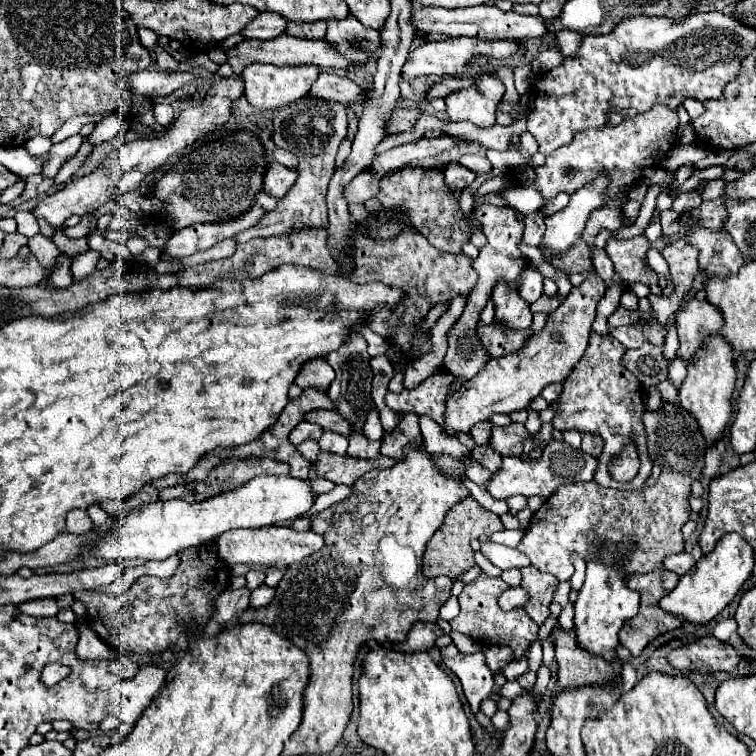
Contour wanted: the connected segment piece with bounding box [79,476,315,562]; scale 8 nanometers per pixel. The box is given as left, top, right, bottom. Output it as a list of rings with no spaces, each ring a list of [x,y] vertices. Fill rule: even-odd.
[[[255,476],[253,480],[237,486],[235,490],[227,490],[223,494],[215,494],[203,502],[183,502],[183,500],[157,500],[153,504],[143,504],[135,510],[131,510],[125,518],[119,518],[119,526],[111,532],[99,534],[95,542],[85,542],[79,546],[79,560],[99,558],[99,560],[127,560],[127,558],[141,558],[141,560],[165,560],[185,548],[201,546],[211,540],[215,540],[219,534],[233,530],[233,528],[263,528],[273,526],[277,522],[293,520],[301,514],[305,514],[315,502],[315,494],[311,492],[311,486],[305,480],[297,480],[291,476]]]

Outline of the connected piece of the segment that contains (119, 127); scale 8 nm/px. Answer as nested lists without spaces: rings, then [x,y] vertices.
[[[113,114],[113,116],[109,116],[109,118],[97,122],[95,128],[93,128],[93,132],[87,136],[87,140],[89,140],[93,146],[97,146],[97,144],[103,144],[103,142],[115,138],[117,134],[127,132],[127,130],[129,130],[129,122],[127,122],[125,118]]]

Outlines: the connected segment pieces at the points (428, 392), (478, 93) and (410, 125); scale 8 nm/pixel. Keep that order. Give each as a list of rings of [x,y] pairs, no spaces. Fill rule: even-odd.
[[[441,368],[415,388],[405,388],[401,394],[389,392],[385,396],[385,402],[395,412],[415,412],[419,416],[429,416],[437,422],[437,414],[443,414],[445,398],[451,386],[457,382],[459,378],[455,374]]]
[[[481,70],[473,88],[457,90],[445,98],[451,122],[469,120],[477,126],[495,126],[497,104],[505,94],[505,86],[497,74]]]
[[[395,106],[385,122],[385,136],[401,134],[401,132],[411,132],[421,118],[421,112],[415,108],[399,108]]]

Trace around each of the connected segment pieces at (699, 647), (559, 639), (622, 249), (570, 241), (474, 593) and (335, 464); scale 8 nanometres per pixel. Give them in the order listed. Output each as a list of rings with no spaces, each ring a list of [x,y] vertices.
[[[703,636],[691,644],[671,650],[669,662],[677,670],[693,670],[701,674],[713,674],[723,670],[733,670],[739,664],[739,652],[715,636]]]
[[[555,628],[551,634],[555,644],[555,660],[559,664],[561,690],[583,684],[607,684],[607,680],[615,676],[615,670],[609,662],[605,662],[605,658],[589,654],[579,646],[575,630]]]
[[[643,234],[631,240],[615,240],[615,238],[607,240],[605,252],[611,258],[615,274],[619,274],[623,284],[633,284],[633,282],[643,282],[647,286],[659,284],[657,276],[643,266],[647,248],[649,242]]]
[[[605,172],[597,174],[589,184],[585,184],[581,190],[577,190],[577,192],[571,194],[569,204],[567,204],[563,210],[559,210],[559,212],[555,212],[555,214],[551,214],[551,216],[545,218],[547,230],[545,230],[543,240],[541,240],[543,262],[551,264],[551,260],[557,258],[557,254],[563,254],[563,252],[567,252],[571,246],[575,246],[575,242],[581,238],[581,232],[583,232],[585,222],[589,220],[591,212],[603,206],[603,200],[605,200],[605,194],[607,194],[607,184],[609,184],[607,174],[605,174]]]
[[[481,574],[477,580],[465,586],[465,590],[459,594],[461,612],[457,618],[451,620],[451,628],[455,632],[461,632],[469,638],[473,638],[479,644],[503,644],[513,650],[515,658],[521,658],[529,652],[529,646],[537,640],[539,626],[527,616],[523,608],[513,608],[511,612],[503,612],[499,608],[499,596],[507,590],[507,584],[501,578],[491,578],[487,574]]]
[[[319,452],[315,462],[317,474],[335,484],[355,484],[365,472],[373,468],[391,468],[395,464],[393,458],[379,456],[377,460],[359,460],[351,456],[337,456],[331,452]]]

